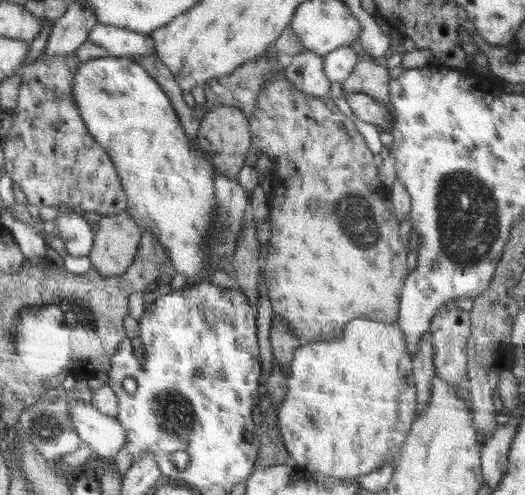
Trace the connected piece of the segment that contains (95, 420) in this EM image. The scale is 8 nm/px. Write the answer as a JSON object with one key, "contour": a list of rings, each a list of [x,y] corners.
{"contour":[[[70,401],[69,419],[81,442],[85,442],[102,461],[110,461],[124,451],[127,431],[114,417],[99,413],[90,402]]]}

